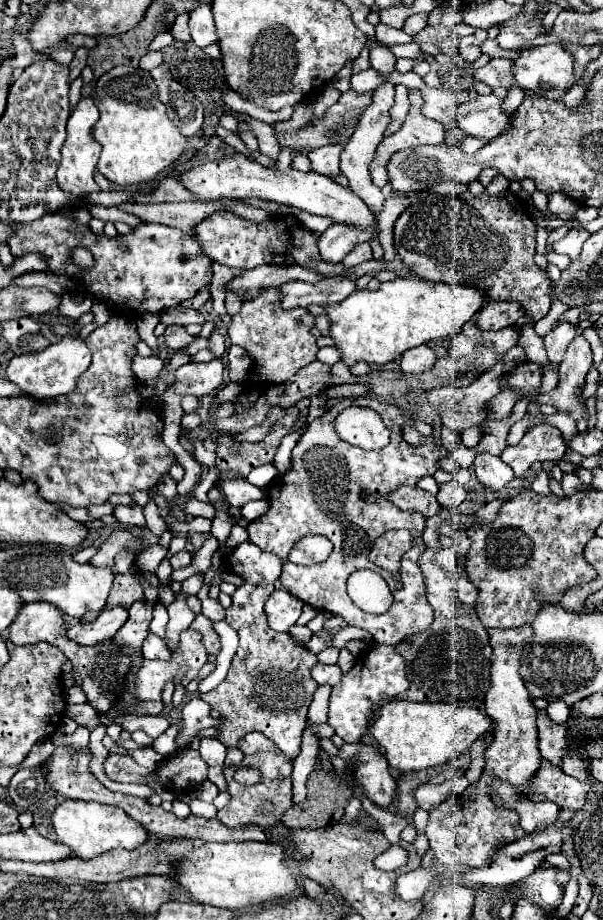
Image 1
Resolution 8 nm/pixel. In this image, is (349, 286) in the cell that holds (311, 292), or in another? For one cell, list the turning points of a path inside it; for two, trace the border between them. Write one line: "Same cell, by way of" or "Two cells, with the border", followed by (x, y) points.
Same cell, by way of (330, 287)

